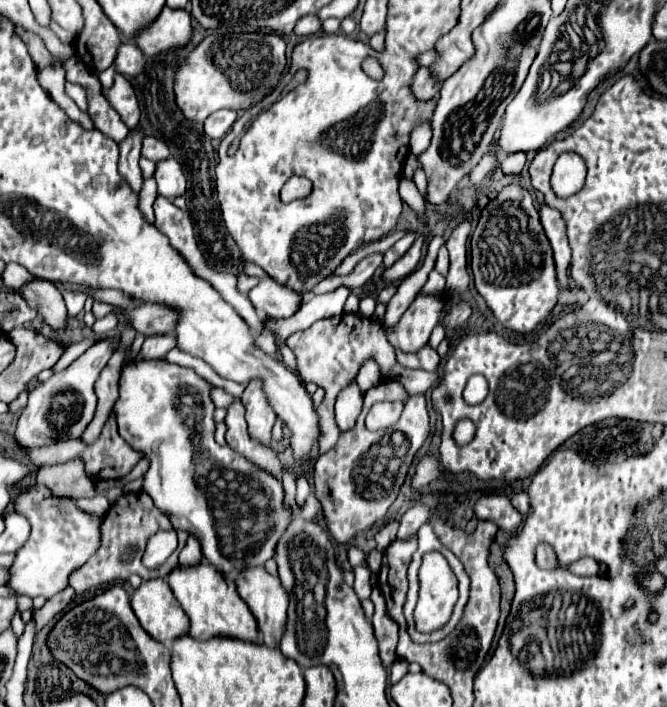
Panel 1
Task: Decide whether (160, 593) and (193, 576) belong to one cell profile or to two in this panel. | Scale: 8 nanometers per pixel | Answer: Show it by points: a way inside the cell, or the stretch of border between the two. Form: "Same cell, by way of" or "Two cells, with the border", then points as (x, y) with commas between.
Two cells, with the border (168, 579), (175, 598), (177, 598), (185, 614), (190, 618), (189, 635)

